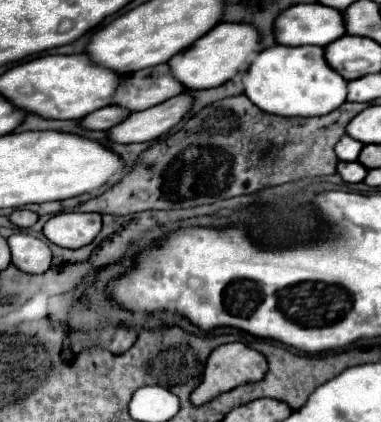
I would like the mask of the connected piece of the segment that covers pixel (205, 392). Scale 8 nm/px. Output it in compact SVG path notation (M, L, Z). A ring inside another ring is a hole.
M234 342L234 344L222 344L218 346L208 362L206 362L206 372L204 372L204 380L198 384L198 388L190 394L190 400L194 406L202 406L210 400L214 400L216 396L220 396L222 392L232 390L238 384L246 384L246 382L256 382L262 380L268 372L268 360L258 352L252 350L248 346L244 346L242 342Z

